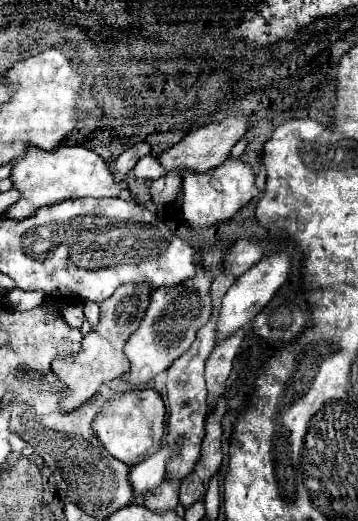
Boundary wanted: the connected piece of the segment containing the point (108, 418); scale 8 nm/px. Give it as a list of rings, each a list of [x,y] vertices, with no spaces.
[[[154,388],[130,390],[112,396],[102,406],[102,410],[94,418],[94,432],[96,438],[106,446],[106,450],[114,458],[122,460],[128,466],[134,466],[136,462],[142,462],[160,448],[164,436],[164,416],[166,416],[164,400]]]

